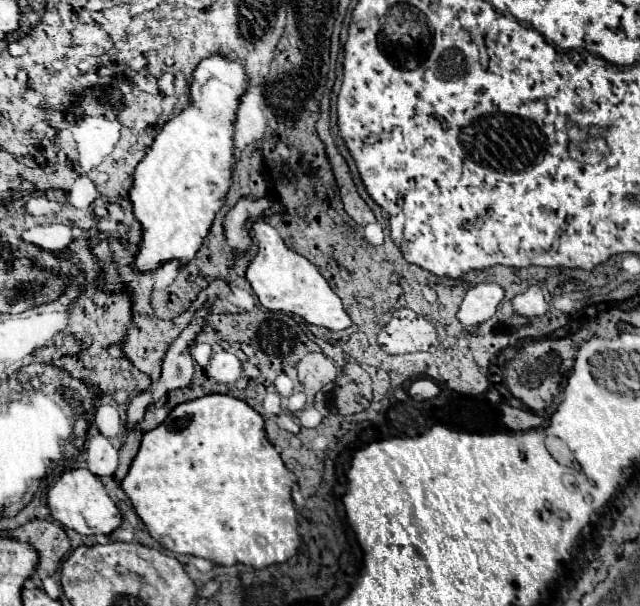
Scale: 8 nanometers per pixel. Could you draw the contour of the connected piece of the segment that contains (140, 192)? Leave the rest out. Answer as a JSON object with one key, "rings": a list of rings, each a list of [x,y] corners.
{"rings":[[[215,53],[199,61],[193,69],[189,85],[189,107],[169,119],[157,133],[147,155],[135,167],[133,185],[129,189],[129,201],[133,205],[135,219],[141,223],[139,251],[133,259],[133,269],[139,273],[153,273],[169,261],[187,265],[199,251],[215,213],[221,209],[225,195],[233,181],[233,153],[237,133],[237,109],[245,93],[245,65],[233,53]]]}

